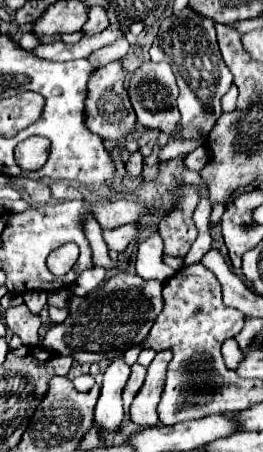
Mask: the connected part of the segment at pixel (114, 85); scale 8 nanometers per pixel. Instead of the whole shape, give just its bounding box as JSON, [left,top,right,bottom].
[85,61,137,141]

